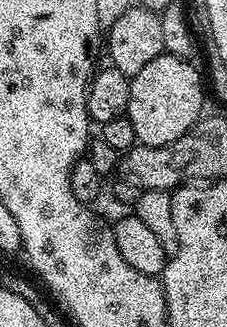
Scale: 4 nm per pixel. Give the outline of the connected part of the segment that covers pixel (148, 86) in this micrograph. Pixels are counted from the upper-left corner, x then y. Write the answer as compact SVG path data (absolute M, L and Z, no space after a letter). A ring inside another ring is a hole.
M164 52L157 56L157 60L149 60L141 72L130 75L129 104L125 116L133 124L138 145L173 144L173 140L185 136L185 132L189 132L201 118L204 113L205 78L195 71L195 64Z

